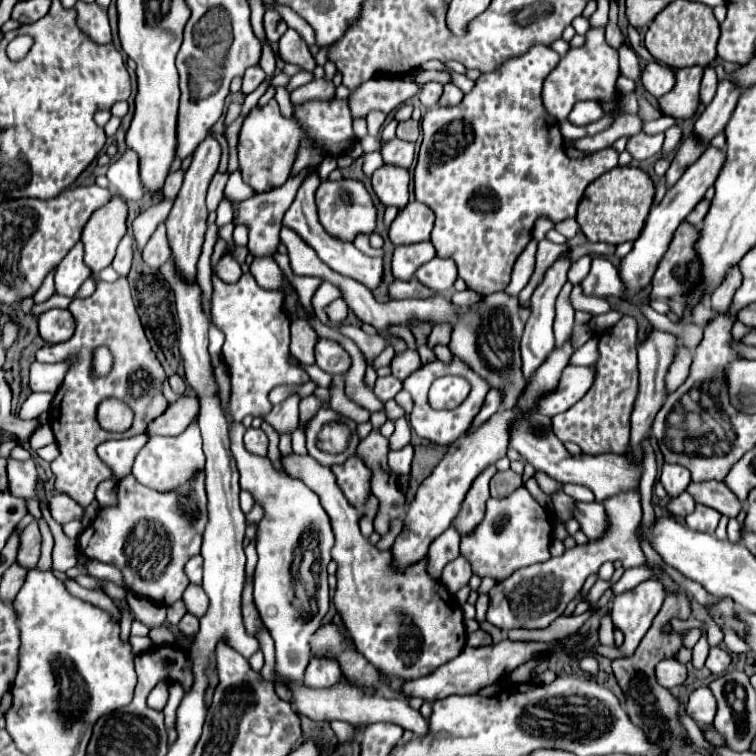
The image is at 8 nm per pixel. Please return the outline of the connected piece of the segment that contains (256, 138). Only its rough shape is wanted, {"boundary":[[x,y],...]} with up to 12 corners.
{"boundary":[[277,100],[245,116],[243,180],[281,186],[299,144],[339,158],[355,144],[349,100]]}

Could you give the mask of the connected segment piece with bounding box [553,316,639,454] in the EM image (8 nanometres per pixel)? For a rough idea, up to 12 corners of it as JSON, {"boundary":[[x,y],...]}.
{"boundary":[[637,320],[599,334],[595,380],[553,416],[561,442],[627,454]]}

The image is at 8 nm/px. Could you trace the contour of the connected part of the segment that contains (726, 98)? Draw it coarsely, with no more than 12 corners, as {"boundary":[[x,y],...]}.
{"boundary":[[719,82],[713,102],[695,120],[693,136],[709,146],[725,130],[739,86]]}

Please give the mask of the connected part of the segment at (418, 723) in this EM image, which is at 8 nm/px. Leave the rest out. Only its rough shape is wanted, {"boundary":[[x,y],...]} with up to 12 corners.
{"boundary":[[341,682],[295,690],[293,706],[313,720],[395,722],[415,736],[427,718],[405,700],[365,696]]}

